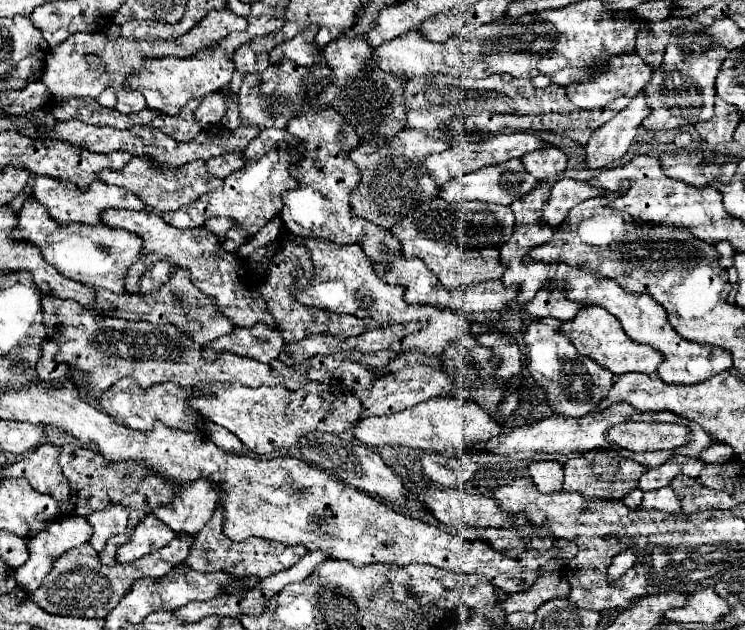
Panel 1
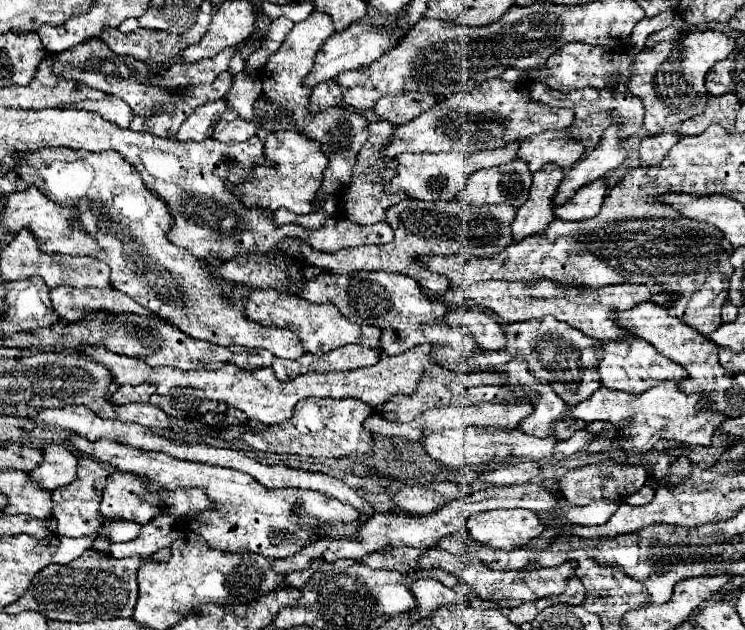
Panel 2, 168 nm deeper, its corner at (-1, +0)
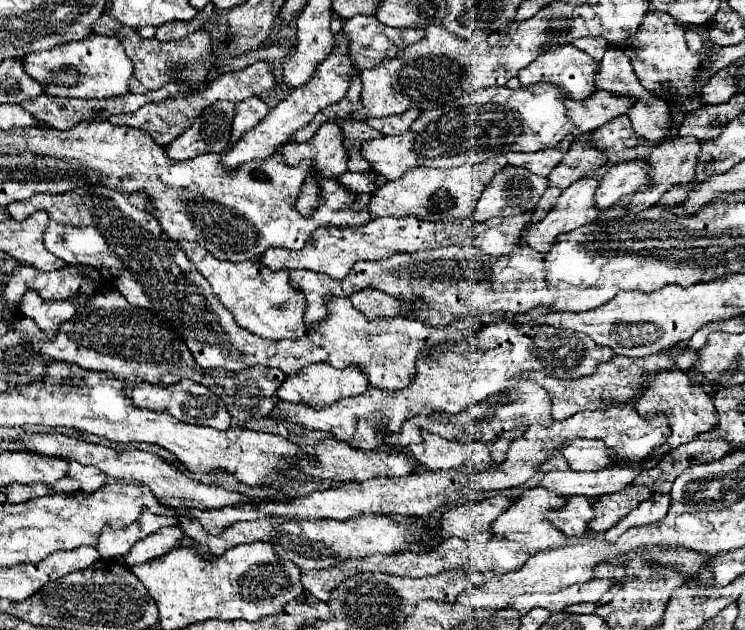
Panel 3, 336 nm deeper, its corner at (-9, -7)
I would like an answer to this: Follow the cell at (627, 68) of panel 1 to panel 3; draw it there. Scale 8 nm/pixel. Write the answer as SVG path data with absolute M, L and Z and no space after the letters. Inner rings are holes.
M562 45L562 47L550 47L550 51L546 51L546 55L538 57L536 61L532 61L528 67L524 67L518 73L518 79L522 85L536 85L536 83L554 83L556 87L562 89L562 93L568 99L586 99L592 93L596 93L596 73L598 73L600 61L592 59L586 51L574 47L574 45Z

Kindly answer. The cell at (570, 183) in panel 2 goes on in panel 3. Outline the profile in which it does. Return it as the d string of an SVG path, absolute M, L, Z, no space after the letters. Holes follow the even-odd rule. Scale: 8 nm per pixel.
M582 177L582 179L578 179L576 183L572 183L570 187L566 187L564 193L556 199L556 205L548 211L548 215L546 215L542 221L532 223L532 225L522 233L522 239L524 239L530 247L534 247L536 251L548 251L550 245L554 243L556 235L574 231L574 229L578 229L578 227L590 223L590 221L596 221L598 211L594 211L594 205L592 205L592 195L594 195L596 187L598 187L598 181L592 179L592 177Z

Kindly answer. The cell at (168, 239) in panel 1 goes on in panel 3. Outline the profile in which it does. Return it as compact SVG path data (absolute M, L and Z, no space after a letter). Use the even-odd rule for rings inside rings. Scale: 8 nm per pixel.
M86 185L82 193L42 193L24 201L12 201L8 203L8 213L22 221L34 211L46 209L50 215L44 235L46 249L68 265L96 267L104 281L120 291L130 305L154 311L186 341L196 363L204 369L224 367L228 371L240 371L250 365L266 365L292 375L306 365L326 361L326 351L314 347L306 337L272 341L236 325L232 313L218 301L210 283L196 271L180 245L166 239L158 227L158 219L150 211L150 203L144 191L122 193L104 185Z

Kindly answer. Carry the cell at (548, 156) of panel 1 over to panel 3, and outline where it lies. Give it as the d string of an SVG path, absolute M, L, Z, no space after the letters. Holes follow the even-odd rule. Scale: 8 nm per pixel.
M564 139L560 143L560 147L544 149L544 151L536 151L536 153L508 153L506 159L508 159L510 165L526 167L536 175L548 177L548 173L562 161L562 155L568 151L570 143L572 143L570 139Z

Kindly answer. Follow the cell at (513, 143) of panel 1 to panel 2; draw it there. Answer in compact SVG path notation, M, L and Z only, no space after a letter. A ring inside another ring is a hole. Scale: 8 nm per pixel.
M510 142L504 148L496 148L496 150L482 150L482 152L474 152L474 154L466 154L466 152L444 152L444 154L402 154L396 158L398 166L396 166L396 176L386 182L384 190L390 194L400 194L404 192L410 198L416 200L424 200L424 202L436 202L436 200L454 200L466 180L470 178L470 174L474 174L480 168L492 168L492 166L500 166L506 164L510 160L516 158L516 150L518 150L518 142Z

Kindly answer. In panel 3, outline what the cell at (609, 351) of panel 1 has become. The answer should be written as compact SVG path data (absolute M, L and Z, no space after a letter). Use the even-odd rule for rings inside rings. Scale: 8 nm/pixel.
M660 369L656 373L644 375L644 379L646 379L646 385L636 389L638 393L636 393L634 401L632 401L634 409L640 415L654 415L658 411L666 413L666 409L670 409L670 413L668 413L670 435L664 445L672 445L672 447L660 447L658 451L654 451L654 459L648 459L644 463L644 467L654 467L654 463L664 453L668 453L670 449L692 441L696 435L700 435L704 431L712 431L716 427L716 419L714 419L712 397L706 391L702 391L700 385L692 385L690 377L684 371L680 371L680 369L670 369L670 371L668 369Z

